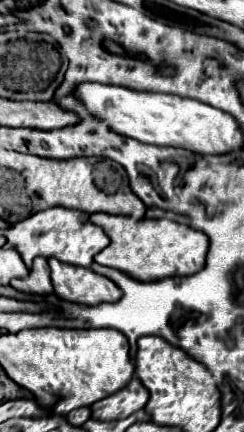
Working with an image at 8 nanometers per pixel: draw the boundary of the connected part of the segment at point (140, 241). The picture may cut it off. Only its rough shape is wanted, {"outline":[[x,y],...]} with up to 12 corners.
{"outline":[[93,213],[95,255],[137,281],[195,275],[209,237],[167,219]]}

